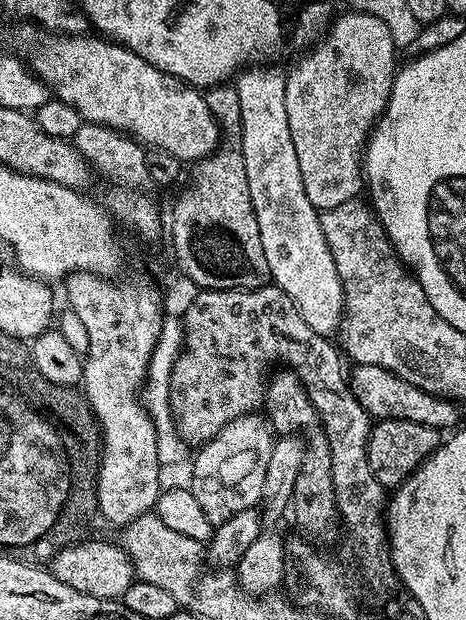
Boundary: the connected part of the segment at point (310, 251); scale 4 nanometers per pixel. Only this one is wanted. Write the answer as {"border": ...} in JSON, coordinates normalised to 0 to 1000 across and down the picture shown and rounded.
{"border":[[[586,106],[528,108],[504,129],[517,185],[513,237],[521,248],[521,268],[530,274],[530,306],[539,306],[539,332],[556,358],[556,384],[564,390],[564,410],[573,416],[584,456],[618,474],[650,519],[659,519],[676,539],[706,545],[730,531],[732,511],[740,506],[740,469],[719,429],[719,416],[693,384],[685,339],[667,332],[667,319],[659,319],[659,306],[650,306],[642,253],[633,250],[624,203],[616,203],[614,118],[577,108]]]}

